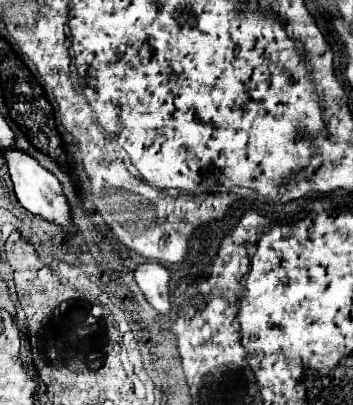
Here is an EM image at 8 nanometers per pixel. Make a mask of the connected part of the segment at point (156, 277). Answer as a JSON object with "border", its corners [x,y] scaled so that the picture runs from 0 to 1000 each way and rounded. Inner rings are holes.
{"border":[[[450,649],[394,654],[394,664],[382,669],[382,694],[399,709],[405,728],[416,733],[416,743],[456,778],[473,778],[484,768],[484,748],[479,748],[484,674],[462,654],[450,654]]]}

